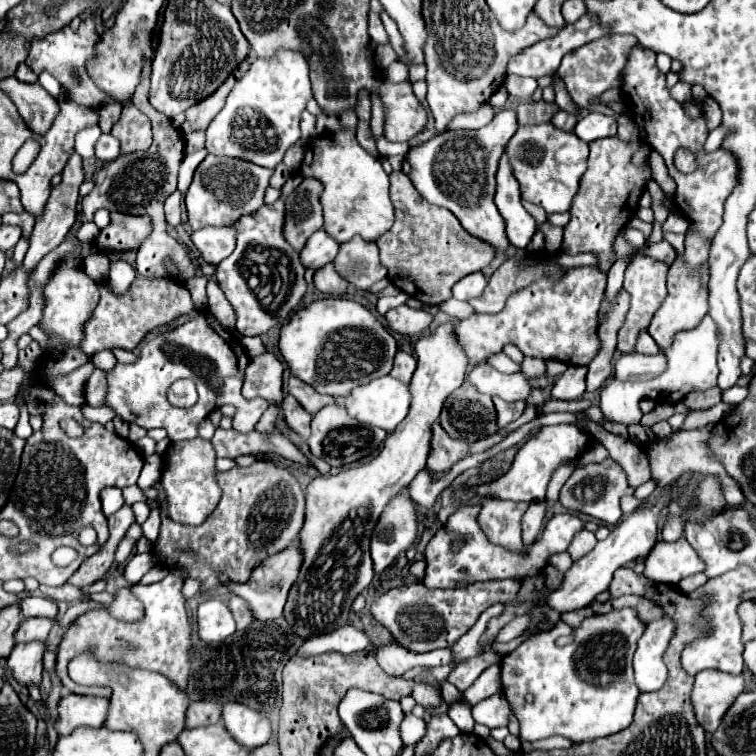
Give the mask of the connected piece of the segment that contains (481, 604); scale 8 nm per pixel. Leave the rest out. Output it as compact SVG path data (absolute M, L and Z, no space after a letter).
M493 580L493 582L473 582L467 588L457 588L457 590L429 590L423 584L407 584L407 586L399 586L399 588L391 588L387 594L381 594L377 598L371 600L369 610L373 614L373 618L383 624L395 642L399 642L399 646L411 650L411 652L429 652L435 648L447 648L453 646L479 618L479 614L497 604L497 602L507 602L513 600L519 592L519 584L513 580Z

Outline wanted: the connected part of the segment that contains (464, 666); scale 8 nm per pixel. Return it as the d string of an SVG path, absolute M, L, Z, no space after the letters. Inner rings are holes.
M489 650L489 652L485 652L485 654L479 654L479 656L475 656L475 658L469 658L469 660L461 660L461 662L457 662L455 666L453 666L453 670L451 670L451 674L447 676L447 682L451 682L457 690L467 690L477 678L479 678L479 674L485 670L485 668L489 668L491 664L499 664L499 656L493 652L493 650Z

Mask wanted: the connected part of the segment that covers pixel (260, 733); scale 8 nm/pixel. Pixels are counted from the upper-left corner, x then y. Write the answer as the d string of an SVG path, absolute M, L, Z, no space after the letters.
M237 702L225 704L221 710L221 720L223 720L227 732L231 732L231 736L249 750L269 742L269 738L271 738L269 720L263 714L251 710L243 704L237 704Z

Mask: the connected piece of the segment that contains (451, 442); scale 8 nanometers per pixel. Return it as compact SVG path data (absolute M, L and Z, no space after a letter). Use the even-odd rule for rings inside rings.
M435 422L435 428L431 428L433 438L431 438L431 456L427 458L427 468L451 468L457 460L467 456L467 444L461 440L451 438L439 422Z

